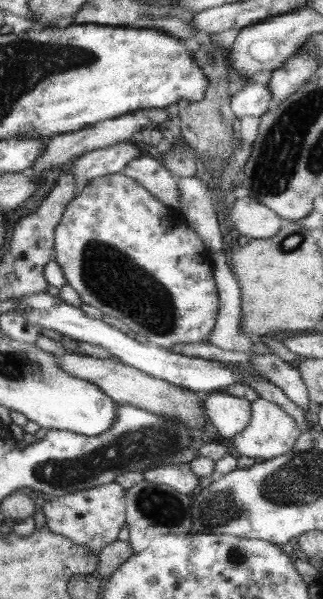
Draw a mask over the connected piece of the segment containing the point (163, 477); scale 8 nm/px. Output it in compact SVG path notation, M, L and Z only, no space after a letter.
M180 463L168 464L144 472L146 481L159 483L174 488L178 493L188 495L198 487L198 477L192 473L191 465Z

